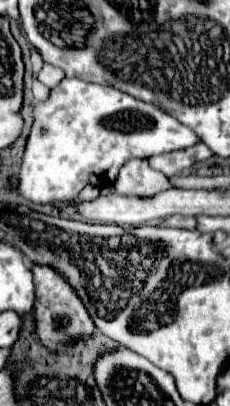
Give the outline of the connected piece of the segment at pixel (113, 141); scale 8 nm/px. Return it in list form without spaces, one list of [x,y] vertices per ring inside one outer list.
[[[65,78],[59,86],[51,90],[51,96],[35,104],[35,122],[25,146],[23,166],[21,166],[21,194],[31,202],[69,202],[75,198],[87,184],[93,186],[109,186],[113,184],[117,170],[129,158],[151,158],[165,152],[175,152],[181,148],[191,148],[199,144],[197,134],[191,128],[185,128],[179,120],[157,108],[155,104],[137,100],[113,86],[91,84],[79,78]]]

